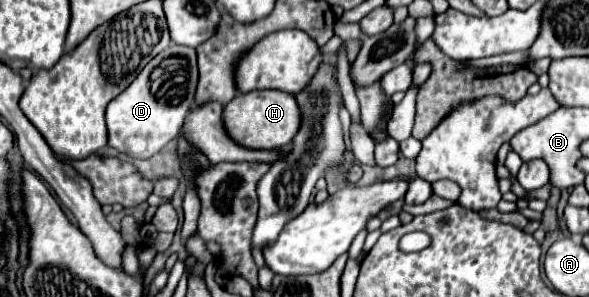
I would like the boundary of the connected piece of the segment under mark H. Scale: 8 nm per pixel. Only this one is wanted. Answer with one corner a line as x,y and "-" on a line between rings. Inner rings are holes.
253,90
249,94
237,94
223,108
225,132
233,136
233,142
251,150
275,150
289,144
299,130
299,108
293,94
281,90

